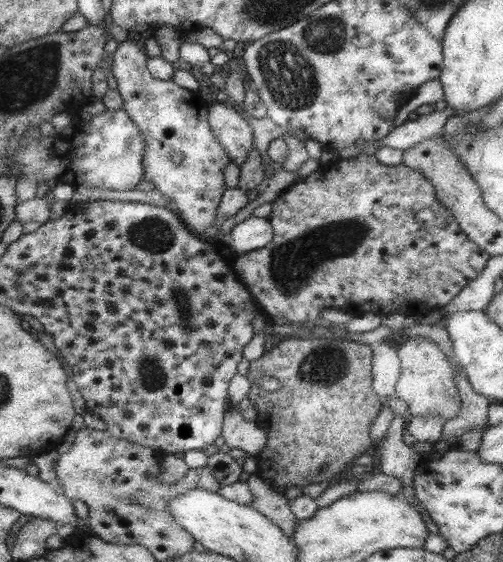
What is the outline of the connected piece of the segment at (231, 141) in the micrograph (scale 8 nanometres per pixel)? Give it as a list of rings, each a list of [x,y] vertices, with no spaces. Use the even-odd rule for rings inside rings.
[[[222,103],[210,104],[207,108],[207,123],[228,158],[240,167],[247,152],[254,147],[252,131],[247,124],[247,116],[239,115],[233,108]]]

